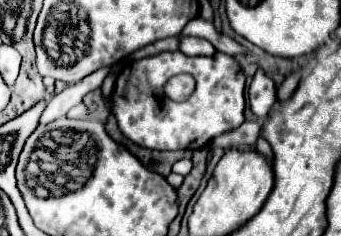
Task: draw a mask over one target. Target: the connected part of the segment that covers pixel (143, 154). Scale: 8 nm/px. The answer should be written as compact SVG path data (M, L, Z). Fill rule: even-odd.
M127 147L149 171L159 173L163 177L169 177L171 167L179 159L191 159L191 151L155 151L155 149L145 149L145 147Z

